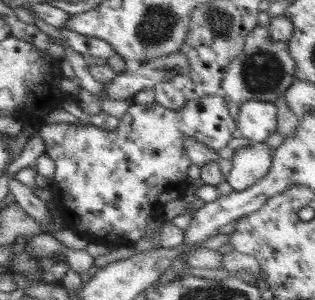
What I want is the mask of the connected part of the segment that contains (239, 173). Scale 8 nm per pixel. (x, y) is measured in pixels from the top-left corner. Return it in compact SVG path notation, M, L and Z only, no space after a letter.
M254 142L235 151L229 183L234 191L248 191L266 179L273 170L274 157L266 142Z

